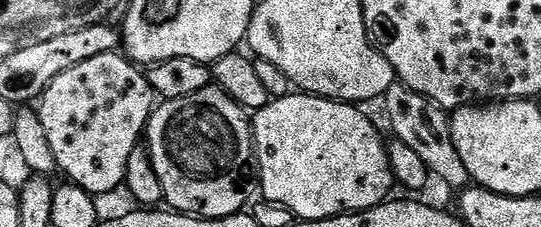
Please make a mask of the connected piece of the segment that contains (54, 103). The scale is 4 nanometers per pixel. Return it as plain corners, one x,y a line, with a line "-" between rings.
119,51
98,54
98,58
90,58
74,66
74,70
66,70
66,74
58,74
38,101
42,127
46,129
50,150
54,150
57,169
61,173
64,171
71,183
89,192
93,198
101,198
116,187
119,189
126,174
126,161
141,143
152,119
152,100
154,93
147,75

